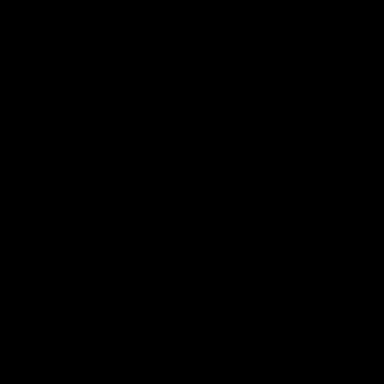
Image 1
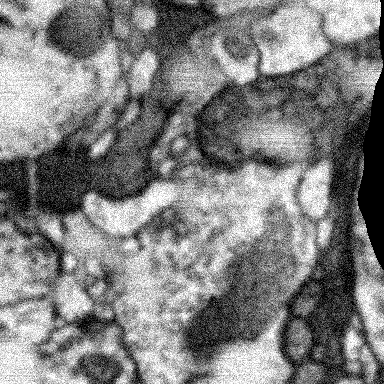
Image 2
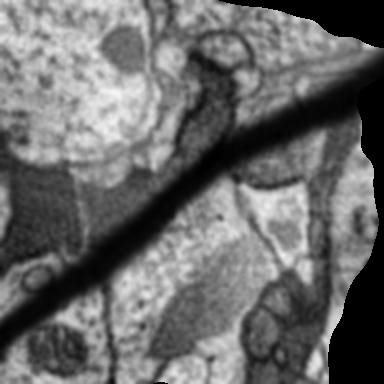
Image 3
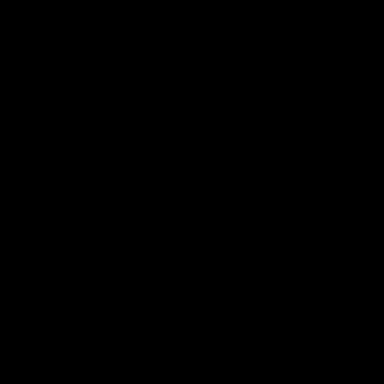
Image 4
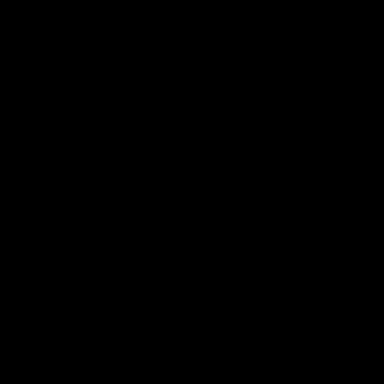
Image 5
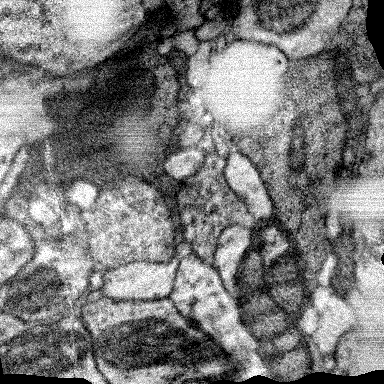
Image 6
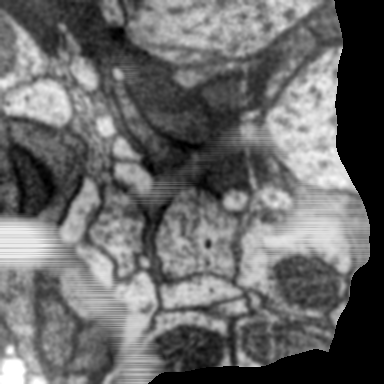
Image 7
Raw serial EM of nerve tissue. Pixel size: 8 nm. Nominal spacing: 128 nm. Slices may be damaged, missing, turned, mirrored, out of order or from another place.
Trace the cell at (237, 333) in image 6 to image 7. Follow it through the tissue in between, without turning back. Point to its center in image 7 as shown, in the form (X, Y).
(138, 293)

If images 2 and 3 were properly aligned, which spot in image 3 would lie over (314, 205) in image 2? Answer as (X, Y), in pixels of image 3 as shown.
(298, 211)

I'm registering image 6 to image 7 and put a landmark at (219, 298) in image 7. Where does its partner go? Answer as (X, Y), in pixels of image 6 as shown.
(118, 296)

